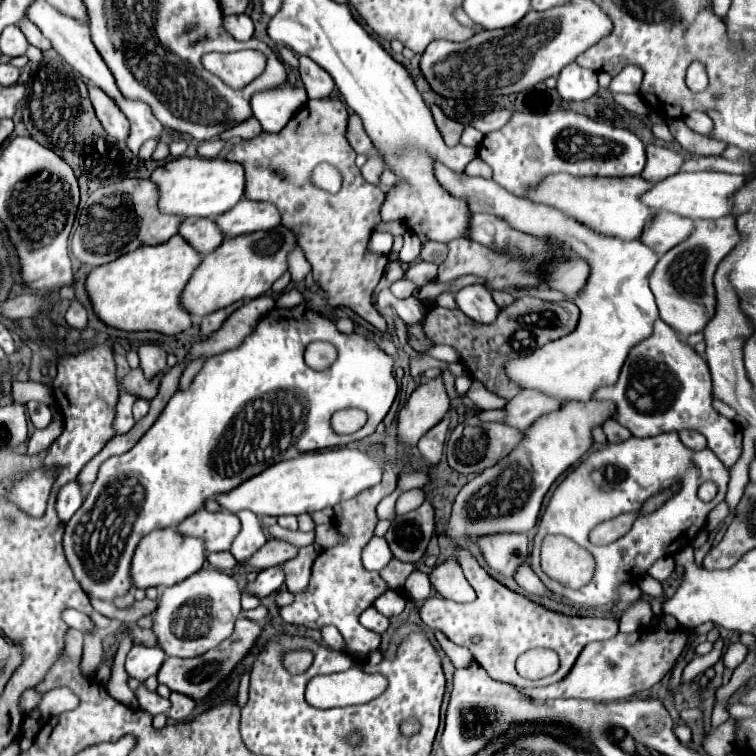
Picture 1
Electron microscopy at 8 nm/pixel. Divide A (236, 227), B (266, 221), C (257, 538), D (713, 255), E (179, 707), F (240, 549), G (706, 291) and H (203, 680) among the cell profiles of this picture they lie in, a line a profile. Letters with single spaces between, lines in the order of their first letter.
A B
C F
D G
E
H

